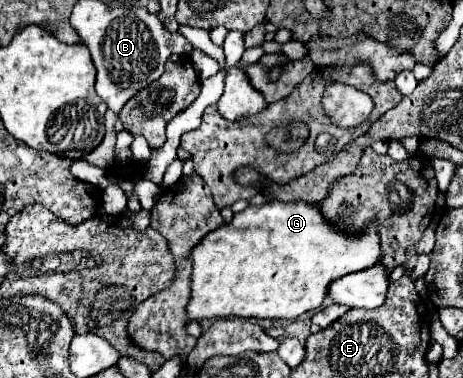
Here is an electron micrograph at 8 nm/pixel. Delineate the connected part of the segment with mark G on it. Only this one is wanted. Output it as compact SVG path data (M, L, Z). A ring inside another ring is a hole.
M269 201L265 205L259 205L259 207L247 207L245 211L241 213L235 213L233 215L233 221L231 223L225 223L221 227L217 227L215 231L207 233L193 249L191 249L191 259L193 259L193 271L191 271L191 297L189 297L189 303L185 307L187 311L187 319L189 321L197 321L201 323L203 319L223 319L223 317L241 317L241 319L297 319L299 315L311 311L311 309L317 309L325 295L327 295L327 285L347 273L353 273L353 271L363 271L371 265L375 265L379 261L379 255L381 255L381 249L379 249L379 237L377 237L377 227L371 225L361 237L347 237L339 231L335 231L333 227L327 225L327 221L319 215L319 209L317 205L309 205L305 201L289 201L289 203L283 203L283 201Z

